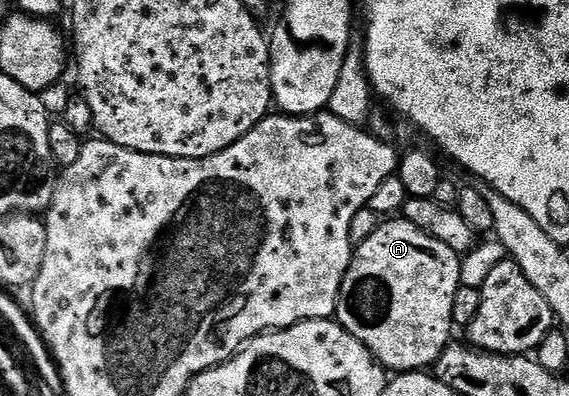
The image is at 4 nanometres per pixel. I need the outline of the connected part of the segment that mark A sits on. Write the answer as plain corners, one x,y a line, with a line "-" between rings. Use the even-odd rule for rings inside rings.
402,218
384,219
379,228
354,249
345,282
341,282
334,319
353,334
353,338
360,340
384,369
395,374
430,369
453,340
453,298
461,287
460,259
460,253
445,246
437,237
425,234
425,230
413,226
413,222

